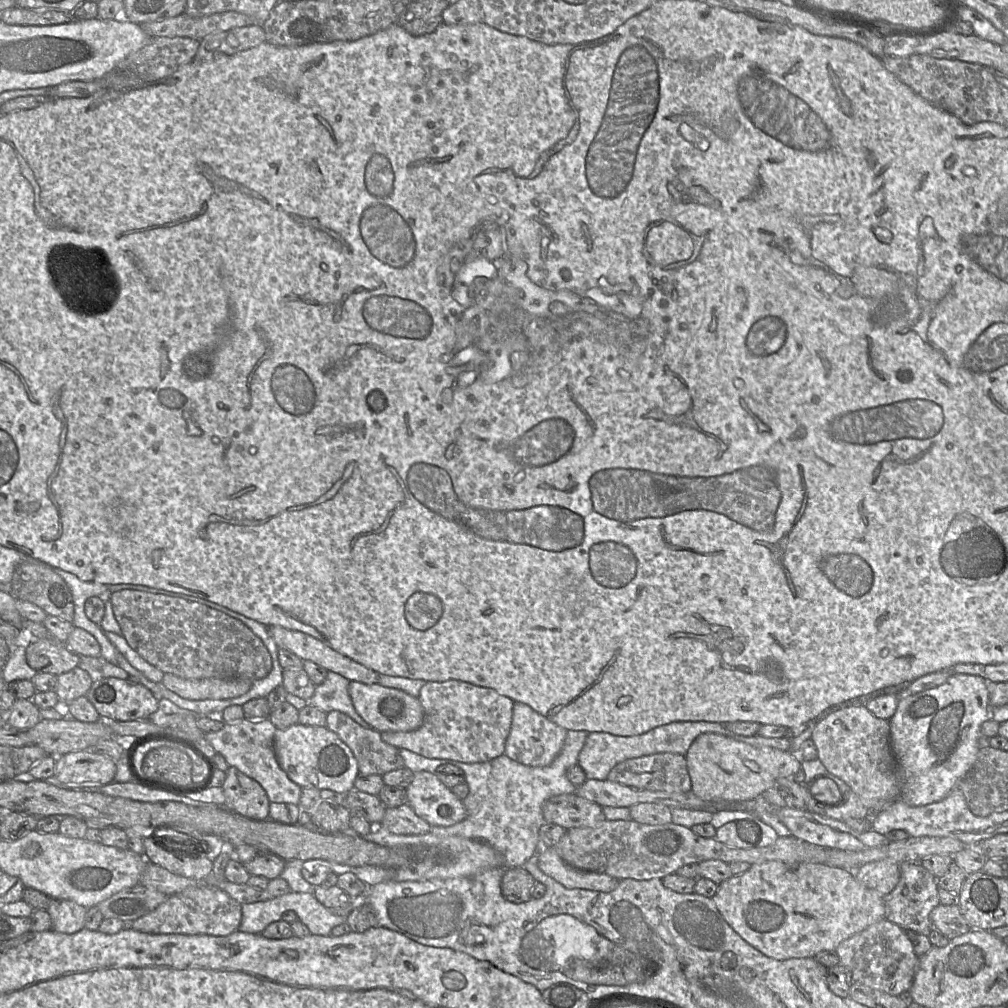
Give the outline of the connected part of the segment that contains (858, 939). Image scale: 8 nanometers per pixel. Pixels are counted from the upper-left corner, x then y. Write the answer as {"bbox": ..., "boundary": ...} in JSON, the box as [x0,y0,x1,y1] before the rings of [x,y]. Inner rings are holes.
{"bbox":[835,919,919,996],"boundary":[[[882,919],[842,941],[835,951],[840,963],[851,971],[853,982],[893,996],[911,989],[919,957],[915,954],[913,943],[897,924]]]}

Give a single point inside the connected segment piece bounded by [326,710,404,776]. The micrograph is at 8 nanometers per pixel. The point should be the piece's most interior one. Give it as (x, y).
(374, 756)

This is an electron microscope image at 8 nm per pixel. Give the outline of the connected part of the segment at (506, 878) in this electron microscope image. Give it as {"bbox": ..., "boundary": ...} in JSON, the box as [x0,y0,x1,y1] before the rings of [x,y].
{"bbox":[501,868,537,903],"boundary":[[[508,868],[501,880],[501,892],[512,903],[523,903],[532,899],[532,889],[537,880],[524,868]]]}

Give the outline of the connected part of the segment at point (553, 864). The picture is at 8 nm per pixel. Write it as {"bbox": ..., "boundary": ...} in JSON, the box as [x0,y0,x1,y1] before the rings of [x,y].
{"bbox":[536,846,620,892],"boundary":[[[541,846],[536,858],[542,872],[568,889],[611,892],[620,882],[619,879],[604,873],[579,870],[570,866],[559,856],[555,847]]]}

